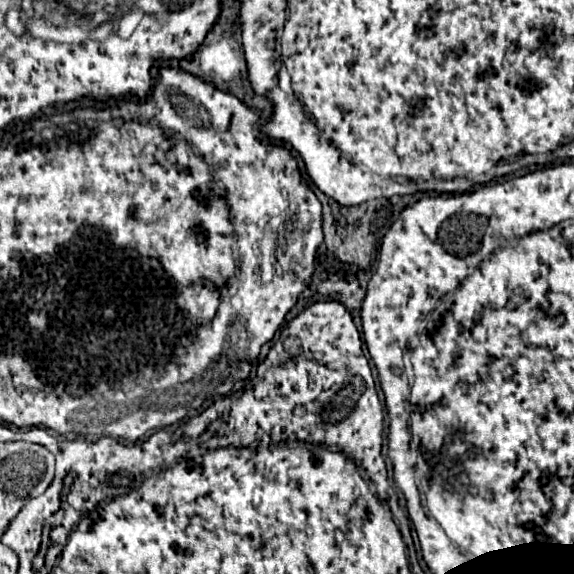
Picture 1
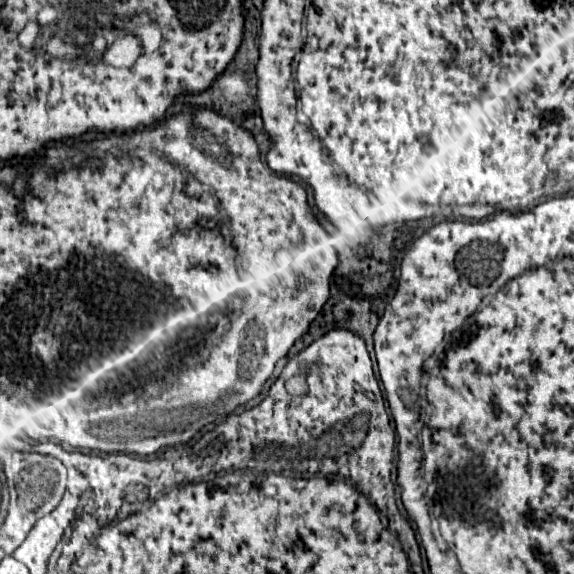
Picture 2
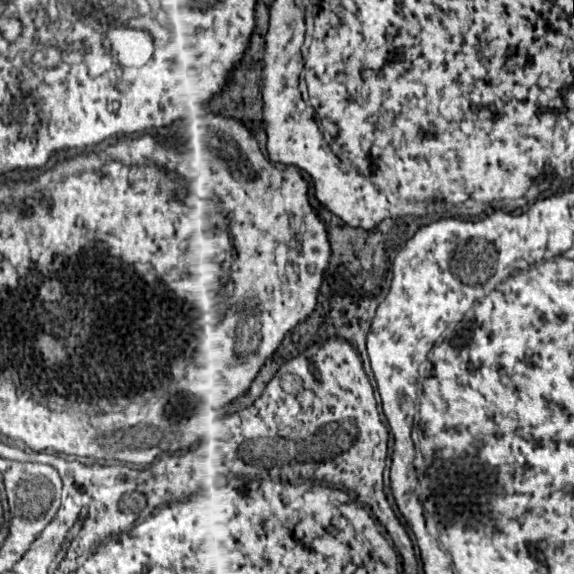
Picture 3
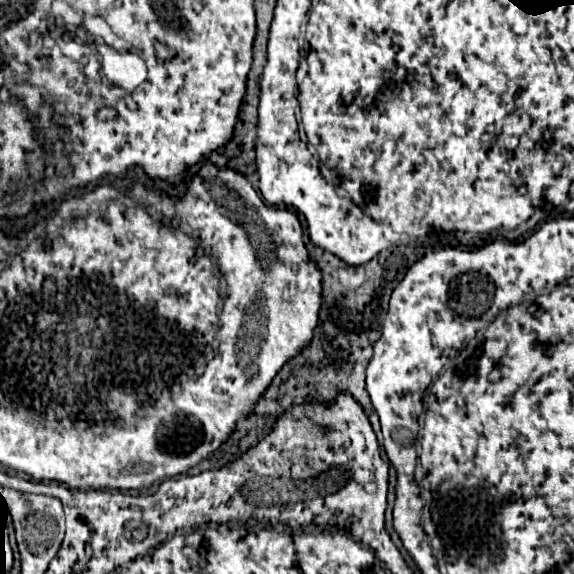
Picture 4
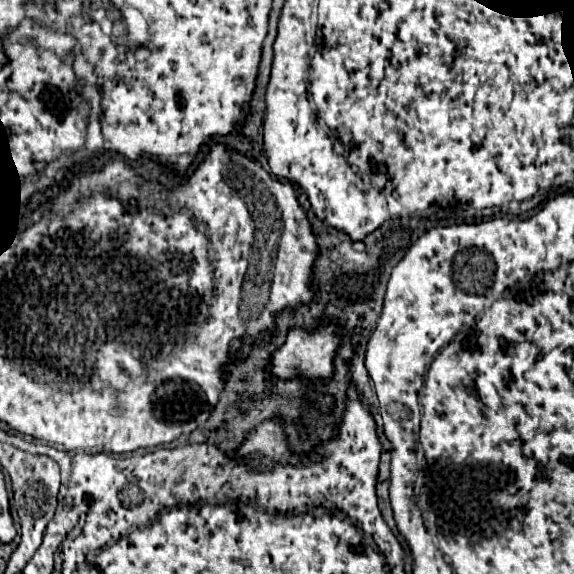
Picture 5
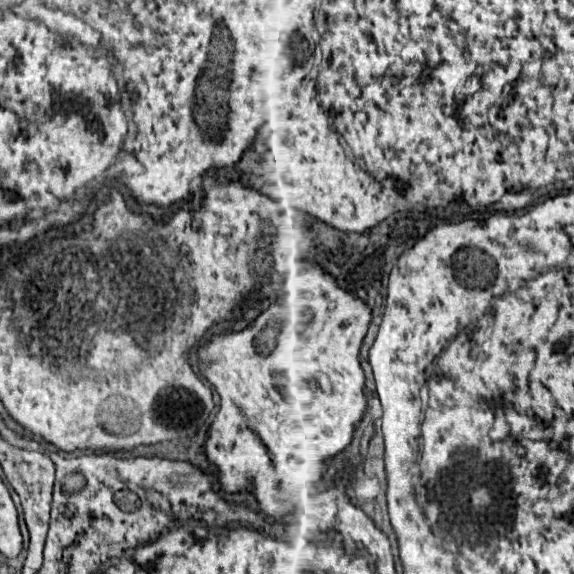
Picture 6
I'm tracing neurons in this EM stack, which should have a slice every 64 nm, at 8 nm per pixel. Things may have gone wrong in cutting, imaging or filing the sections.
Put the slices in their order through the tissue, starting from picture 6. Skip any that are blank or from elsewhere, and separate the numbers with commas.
6, 5, 4, 3, 2, 1

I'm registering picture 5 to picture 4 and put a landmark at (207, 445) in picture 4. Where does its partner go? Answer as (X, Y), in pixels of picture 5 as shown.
(205, 413)

